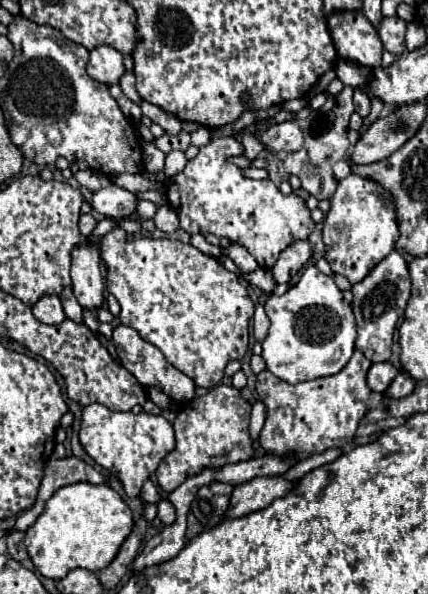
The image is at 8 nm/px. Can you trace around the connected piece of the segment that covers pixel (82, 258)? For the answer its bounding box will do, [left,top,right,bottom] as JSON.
[71,219,117,311]

